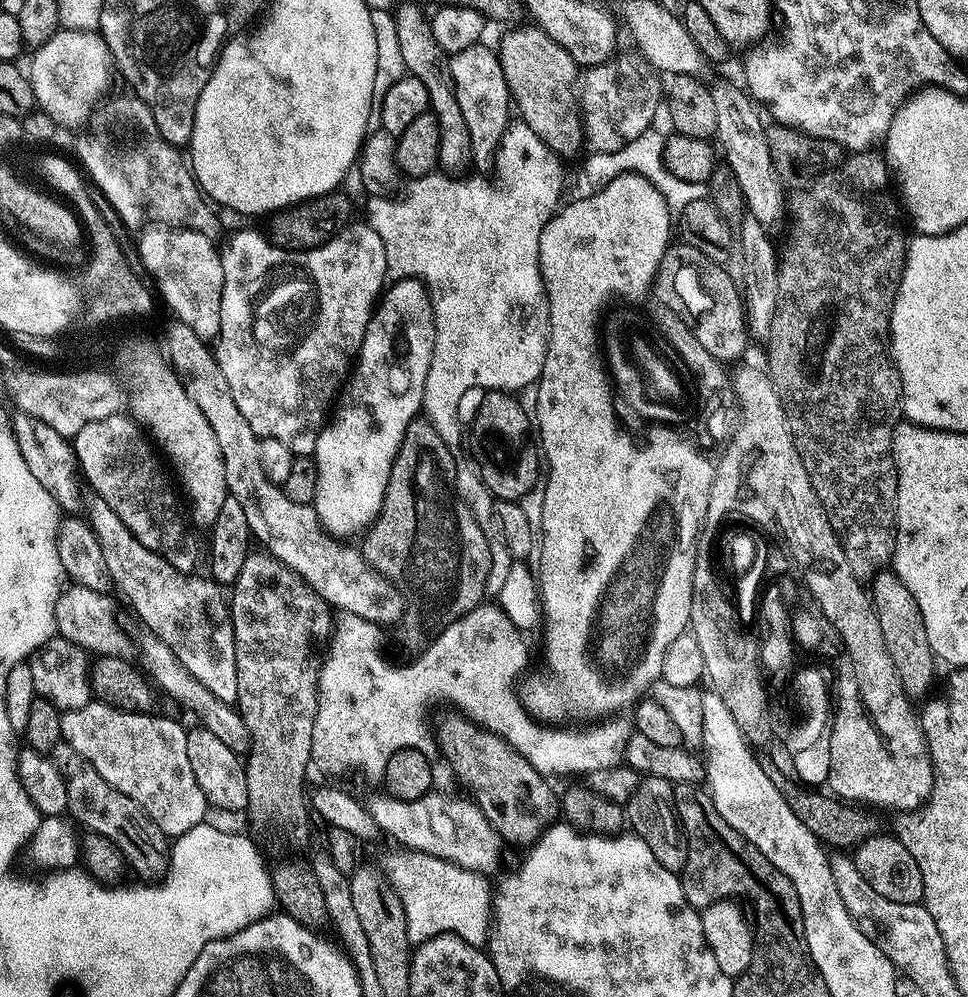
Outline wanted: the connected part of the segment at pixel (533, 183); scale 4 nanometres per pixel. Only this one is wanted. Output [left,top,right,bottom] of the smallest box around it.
[366,118,564,454]

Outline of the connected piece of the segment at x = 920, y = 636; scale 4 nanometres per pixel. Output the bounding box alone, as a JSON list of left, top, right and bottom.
[870,570,938,702]

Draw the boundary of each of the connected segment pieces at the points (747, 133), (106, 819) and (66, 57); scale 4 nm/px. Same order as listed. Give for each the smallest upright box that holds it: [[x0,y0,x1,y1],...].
[[711,80,786,226],[50,742,172,881],[30,31,114,128]]

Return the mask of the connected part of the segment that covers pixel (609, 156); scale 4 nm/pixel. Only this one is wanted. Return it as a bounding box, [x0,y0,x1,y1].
[584,127,709,214]

